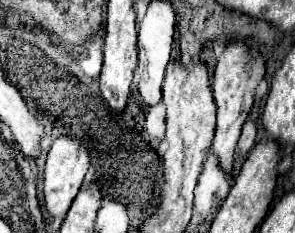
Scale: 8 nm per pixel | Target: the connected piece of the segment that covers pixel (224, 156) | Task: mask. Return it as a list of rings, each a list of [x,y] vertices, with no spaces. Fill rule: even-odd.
[[[232,43],[226,47],[226,51],[220,55],[216,69],[214,69],[214,103],[218,109],[218,119],[216,119],[216,135],[214,135],[214,157],[218,161],[218,167],[224,173],[232,173],[232,161],[234,161],[234,149],[240,137],[242,123],[246,121],[246,115],[252,109],[252,99],[254,99],[254,89],[264,77],[264,59],[260,59],[254,53],[248,53],[248,47],[242,43]]]

